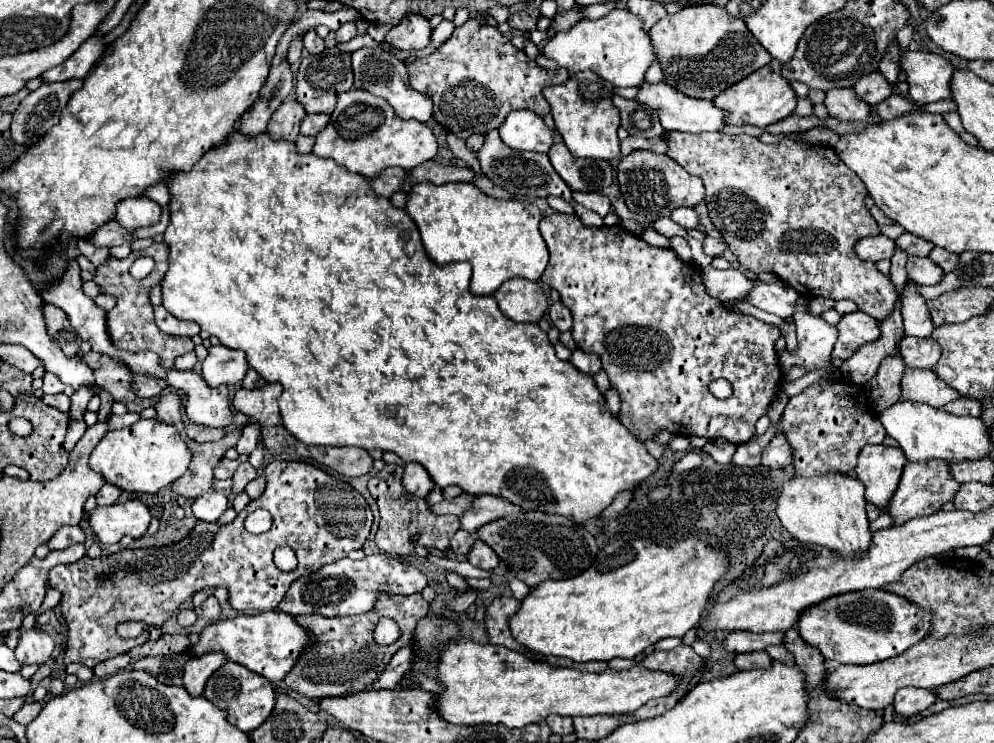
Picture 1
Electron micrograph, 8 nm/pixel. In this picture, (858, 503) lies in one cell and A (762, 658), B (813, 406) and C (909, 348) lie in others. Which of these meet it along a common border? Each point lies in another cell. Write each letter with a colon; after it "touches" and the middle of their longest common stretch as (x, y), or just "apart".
A: apart
B: touches (824, 472)
C: apart

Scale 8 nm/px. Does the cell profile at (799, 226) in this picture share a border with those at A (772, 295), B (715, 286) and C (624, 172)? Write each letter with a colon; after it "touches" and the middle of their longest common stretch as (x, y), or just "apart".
A: touches (790, 286)
B: touches (744, 270)
C: touches (689, 173)

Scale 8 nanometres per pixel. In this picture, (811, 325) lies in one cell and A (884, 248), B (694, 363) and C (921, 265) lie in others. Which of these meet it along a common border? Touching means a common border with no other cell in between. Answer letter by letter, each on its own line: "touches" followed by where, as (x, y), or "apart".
A: apart
B: touches (778, 363)
C: apart

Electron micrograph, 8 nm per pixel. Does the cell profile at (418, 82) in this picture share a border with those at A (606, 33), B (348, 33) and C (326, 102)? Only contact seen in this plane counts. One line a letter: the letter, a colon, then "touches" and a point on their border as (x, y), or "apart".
A: touches (565, 68)
B: apart
C: apart

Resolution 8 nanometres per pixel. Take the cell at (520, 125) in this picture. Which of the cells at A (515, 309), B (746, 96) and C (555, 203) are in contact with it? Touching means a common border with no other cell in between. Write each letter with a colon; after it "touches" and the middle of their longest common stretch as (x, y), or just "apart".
A: apart
B: apart
C: apart

